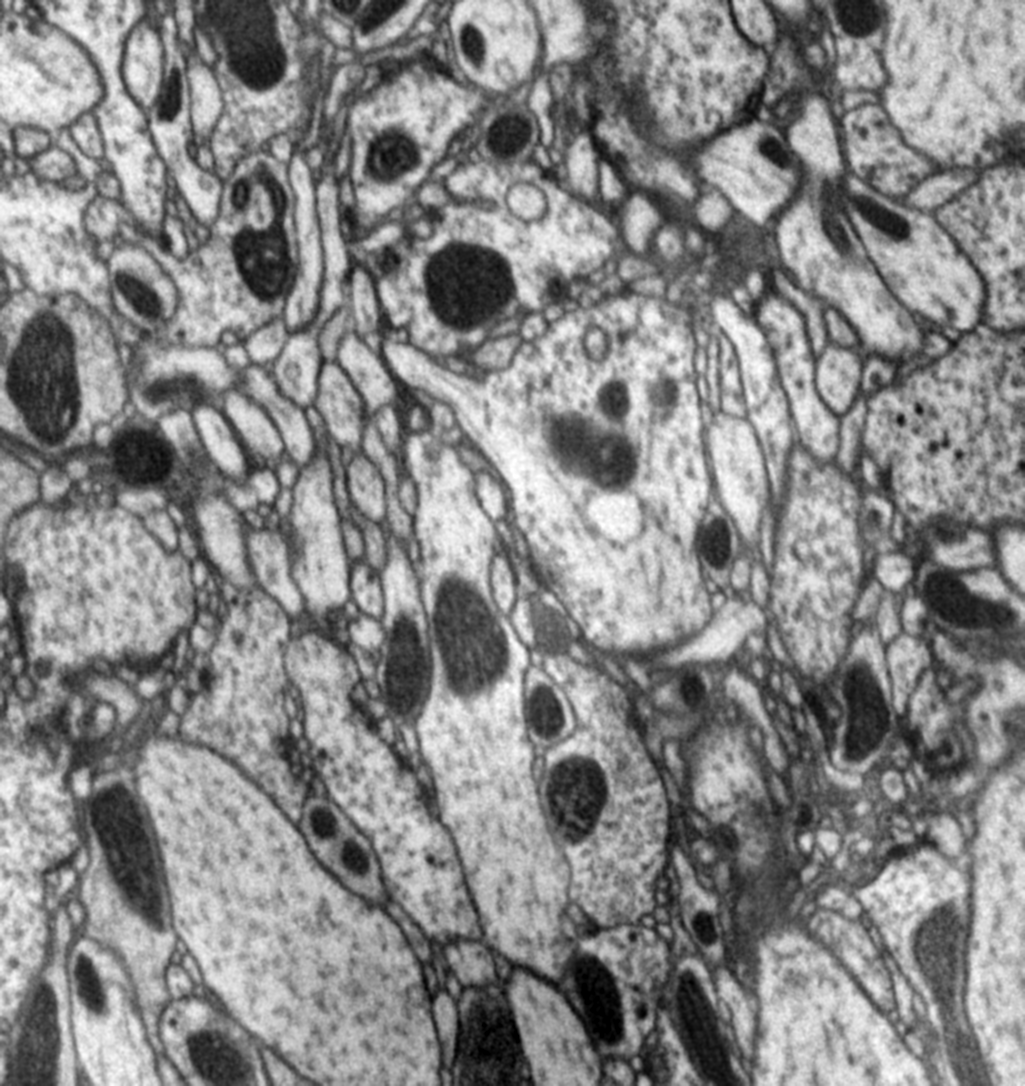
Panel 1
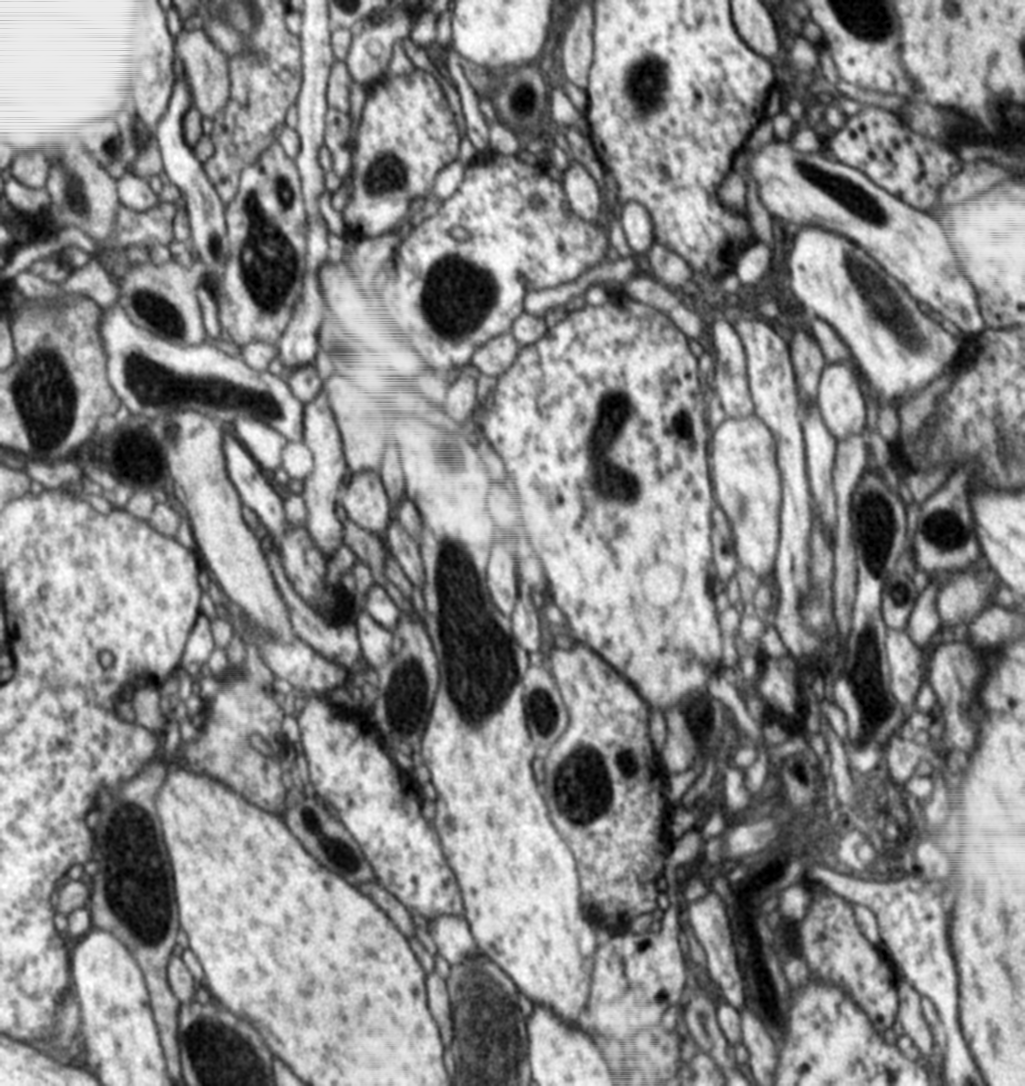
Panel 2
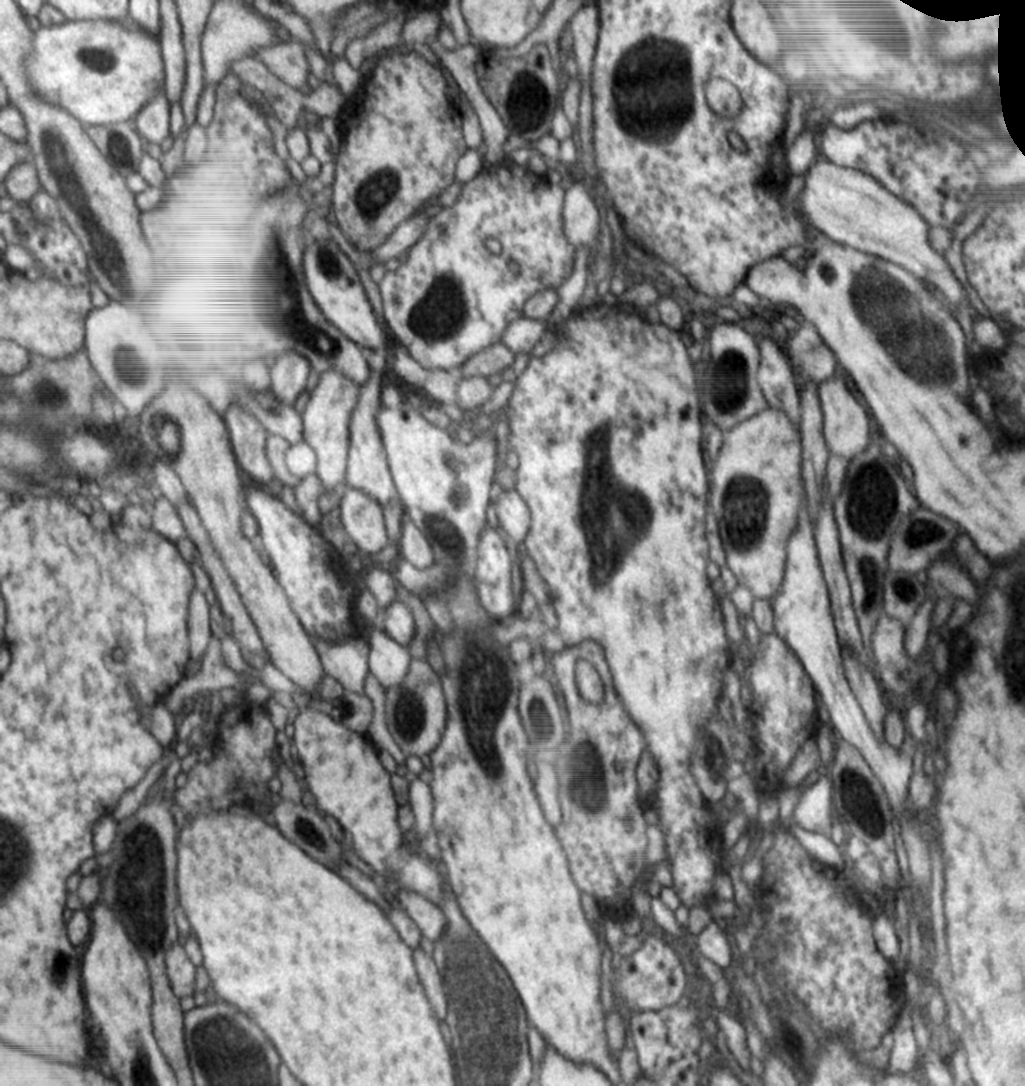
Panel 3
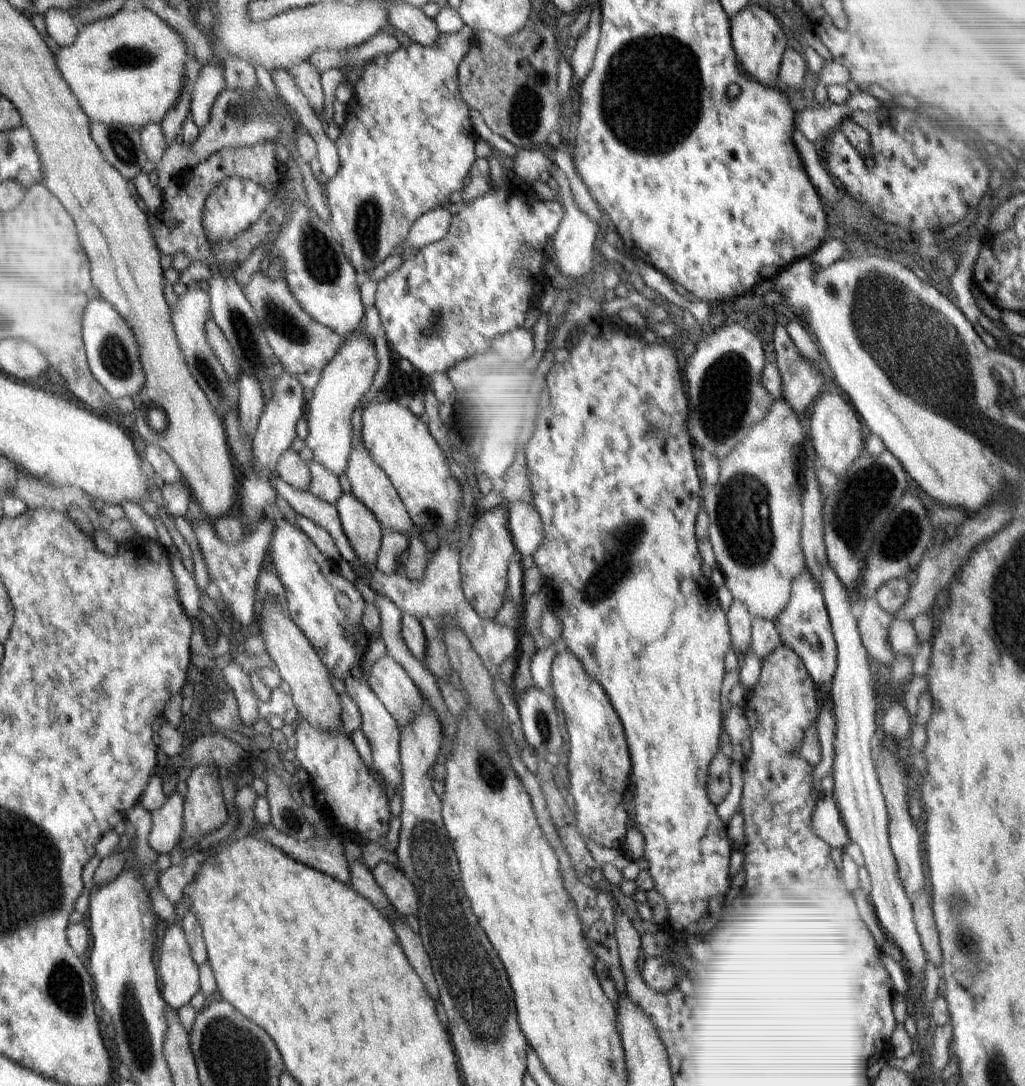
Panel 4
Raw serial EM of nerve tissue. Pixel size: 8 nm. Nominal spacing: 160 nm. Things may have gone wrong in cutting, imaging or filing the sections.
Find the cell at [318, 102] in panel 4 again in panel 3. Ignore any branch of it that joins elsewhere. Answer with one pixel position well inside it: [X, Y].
[288, 62]

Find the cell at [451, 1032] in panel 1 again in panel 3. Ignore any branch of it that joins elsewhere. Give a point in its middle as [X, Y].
[427, 971]

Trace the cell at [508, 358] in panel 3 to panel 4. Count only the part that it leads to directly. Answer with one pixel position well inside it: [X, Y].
[466, 375]

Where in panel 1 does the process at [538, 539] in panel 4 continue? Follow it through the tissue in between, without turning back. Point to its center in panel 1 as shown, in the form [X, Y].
[492, 495]

